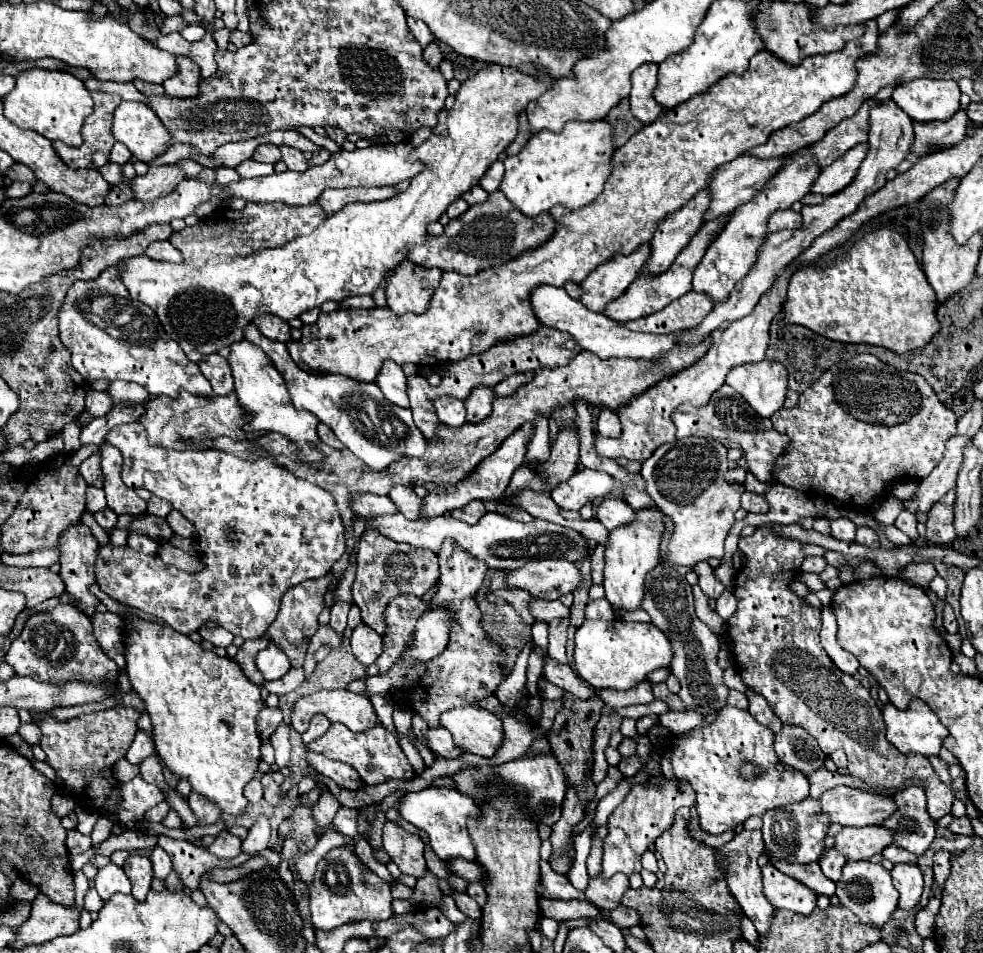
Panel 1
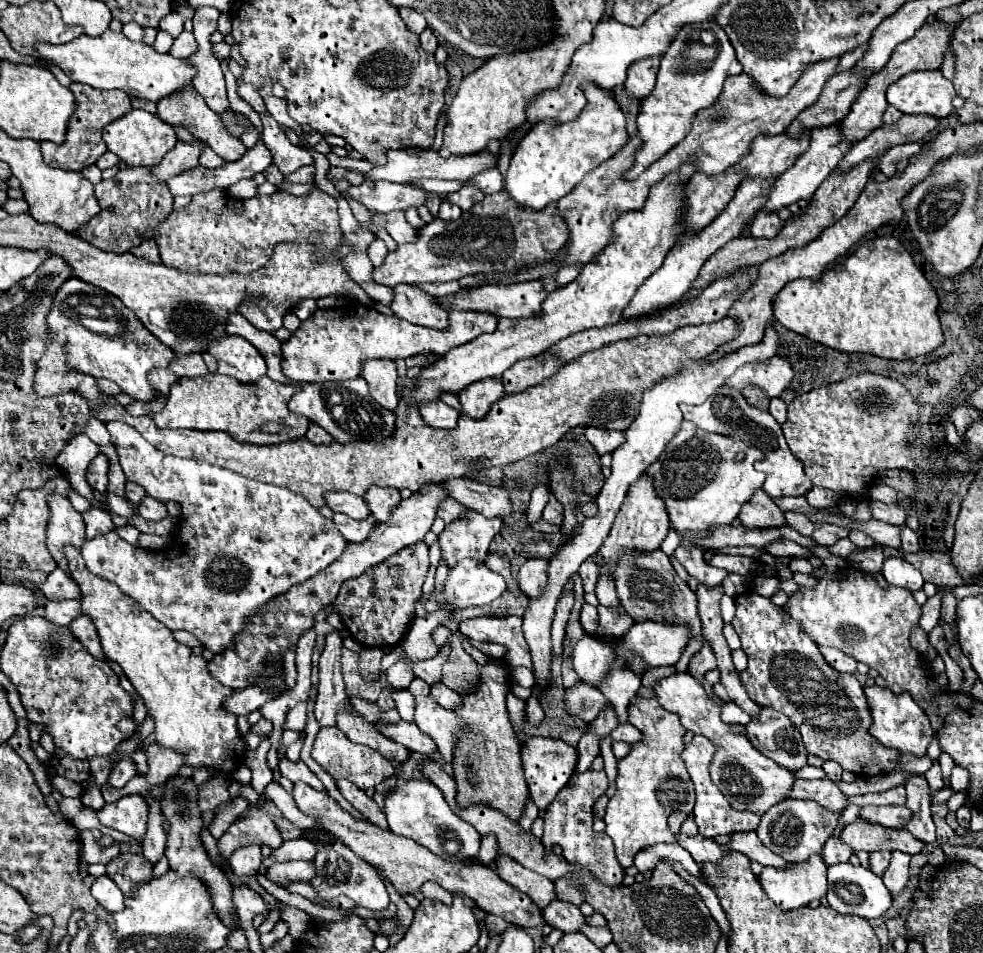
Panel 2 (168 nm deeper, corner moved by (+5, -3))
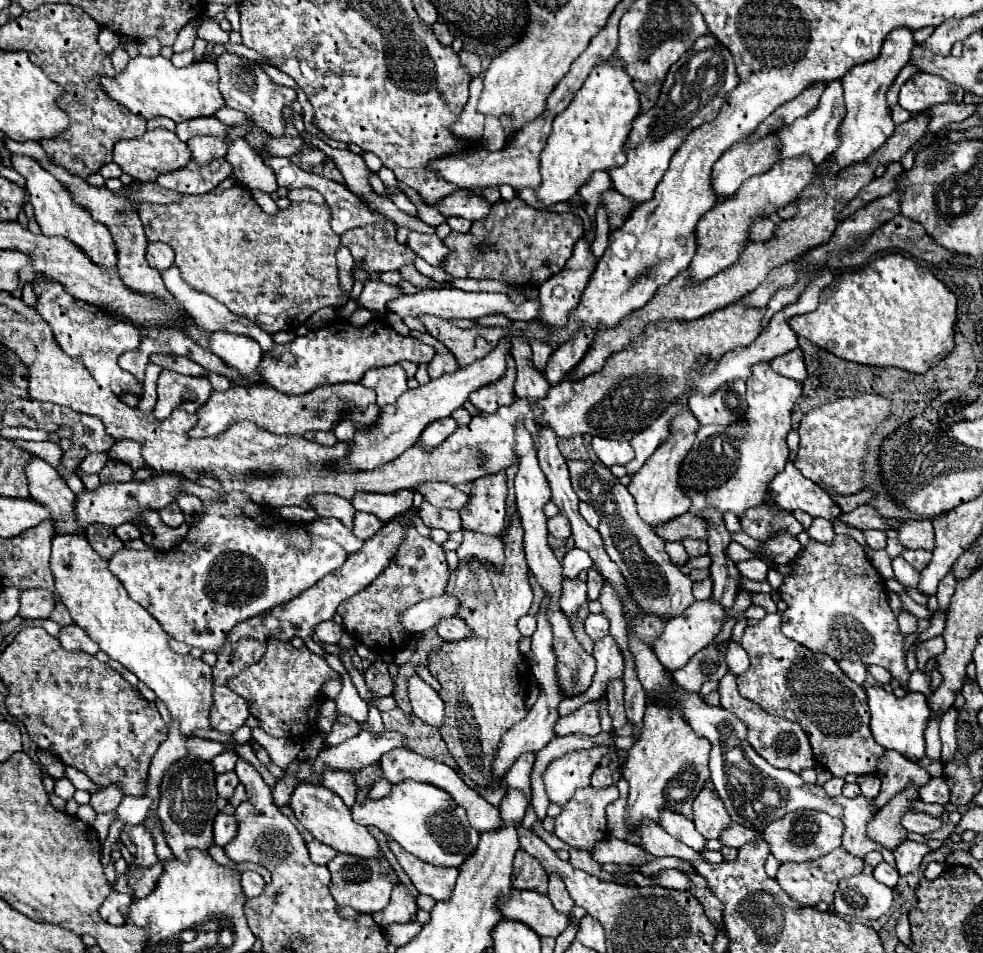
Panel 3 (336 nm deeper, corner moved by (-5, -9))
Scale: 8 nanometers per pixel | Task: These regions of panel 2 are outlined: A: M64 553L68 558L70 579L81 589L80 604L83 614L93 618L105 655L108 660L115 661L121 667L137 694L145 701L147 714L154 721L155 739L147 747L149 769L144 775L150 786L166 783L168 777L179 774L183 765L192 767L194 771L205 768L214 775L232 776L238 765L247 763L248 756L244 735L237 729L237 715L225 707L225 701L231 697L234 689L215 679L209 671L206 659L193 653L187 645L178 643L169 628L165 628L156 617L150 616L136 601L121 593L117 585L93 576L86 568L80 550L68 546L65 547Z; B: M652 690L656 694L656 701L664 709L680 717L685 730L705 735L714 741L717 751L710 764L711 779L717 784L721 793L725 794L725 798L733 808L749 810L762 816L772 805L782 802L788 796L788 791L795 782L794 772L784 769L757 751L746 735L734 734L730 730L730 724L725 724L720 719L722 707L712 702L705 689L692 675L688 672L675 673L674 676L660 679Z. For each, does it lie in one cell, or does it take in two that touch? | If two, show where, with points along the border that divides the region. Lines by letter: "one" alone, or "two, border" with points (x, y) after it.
A: two, border (153, 742), (175, 751), (182, 758), (184, 764)
B: one

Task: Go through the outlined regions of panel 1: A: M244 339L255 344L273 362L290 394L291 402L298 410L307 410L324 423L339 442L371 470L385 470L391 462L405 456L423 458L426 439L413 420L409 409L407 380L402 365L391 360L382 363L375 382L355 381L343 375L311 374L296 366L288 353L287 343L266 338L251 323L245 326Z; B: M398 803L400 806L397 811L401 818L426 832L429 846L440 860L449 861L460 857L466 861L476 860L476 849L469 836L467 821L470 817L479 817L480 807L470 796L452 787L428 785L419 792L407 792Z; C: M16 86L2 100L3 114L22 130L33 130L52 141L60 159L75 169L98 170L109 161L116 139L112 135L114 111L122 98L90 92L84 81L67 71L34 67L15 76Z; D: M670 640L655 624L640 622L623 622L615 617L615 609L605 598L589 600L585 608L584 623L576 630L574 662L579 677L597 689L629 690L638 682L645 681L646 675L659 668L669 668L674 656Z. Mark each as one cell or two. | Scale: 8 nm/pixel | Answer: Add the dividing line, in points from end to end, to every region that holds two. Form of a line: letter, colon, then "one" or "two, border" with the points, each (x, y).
A: two, border (375, 382), (388, 400), (408, 409)
B: one
C: two, border (91, 92), (92, 110), (81, 126), (81, 143), (73, 146), (60, 140), (52, 141)
D: two, border (615, 617), (611, 621), (585, 619)

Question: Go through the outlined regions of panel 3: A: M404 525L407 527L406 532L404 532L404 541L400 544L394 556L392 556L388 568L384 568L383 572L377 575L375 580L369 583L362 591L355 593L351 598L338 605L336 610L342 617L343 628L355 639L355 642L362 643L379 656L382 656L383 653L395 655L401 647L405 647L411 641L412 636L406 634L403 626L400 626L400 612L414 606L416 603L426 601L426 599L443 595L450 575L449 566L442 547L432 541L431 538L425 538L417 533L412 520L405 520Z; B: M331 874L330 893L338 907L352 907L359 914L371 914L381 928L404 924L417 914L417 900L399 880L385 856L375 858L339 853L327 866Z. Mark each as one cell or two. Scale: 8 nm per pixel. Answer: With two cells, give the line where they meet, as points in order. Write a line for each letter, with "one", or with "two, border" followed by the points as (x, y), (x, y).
A: one
B: two, border (399, 881), (390, 893), (388, 902), (383, 908), (371, 914)

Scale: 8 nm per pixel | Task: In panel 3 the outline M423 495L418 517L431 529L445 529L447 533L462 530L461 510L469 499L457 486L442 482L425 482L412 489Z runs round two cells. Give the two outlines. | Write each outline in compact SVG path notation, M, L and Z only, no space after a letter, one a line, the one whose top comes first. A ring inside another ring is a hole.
M425 482L412 489L421 493L423 499L434 507L461 510L469 499L468 495L457 486L442 482Z
M423 501L416 511L421 521L431 529L445 529L448 534L462 530L462 520L458 510L434 507L431 503Z

